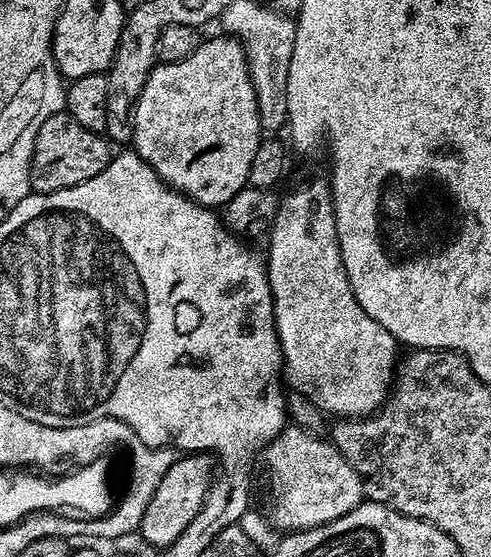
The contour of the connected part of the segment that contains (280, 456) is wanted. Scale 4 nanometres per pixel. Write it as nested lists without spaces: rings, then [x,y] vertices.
[[[295,426],[285,427],[268,444],[262,457],[272,470],[270,480],[275,498],[272,520],[284,532],[322,525],[359,505],[364,495],[360,476],[331,441]]]

